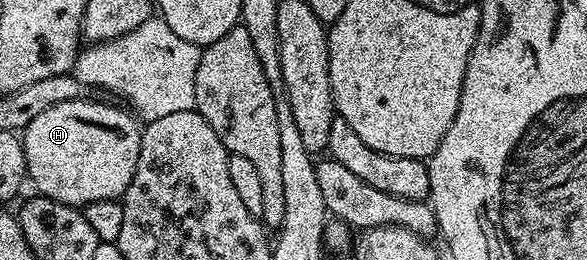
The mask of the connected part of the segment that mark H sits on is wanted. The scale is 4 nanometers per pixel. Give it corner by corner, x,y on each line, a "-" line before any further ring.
78,98
65,104
53,104
53,108
45,108
45,112
33,116
31,123
21,131
30,185
35,185
42,197
76,208
88,206
93,200
122,199
133,180
139,155
141,130
138,125
135,127
136,119
126,109
118,110
107,102
91,101

